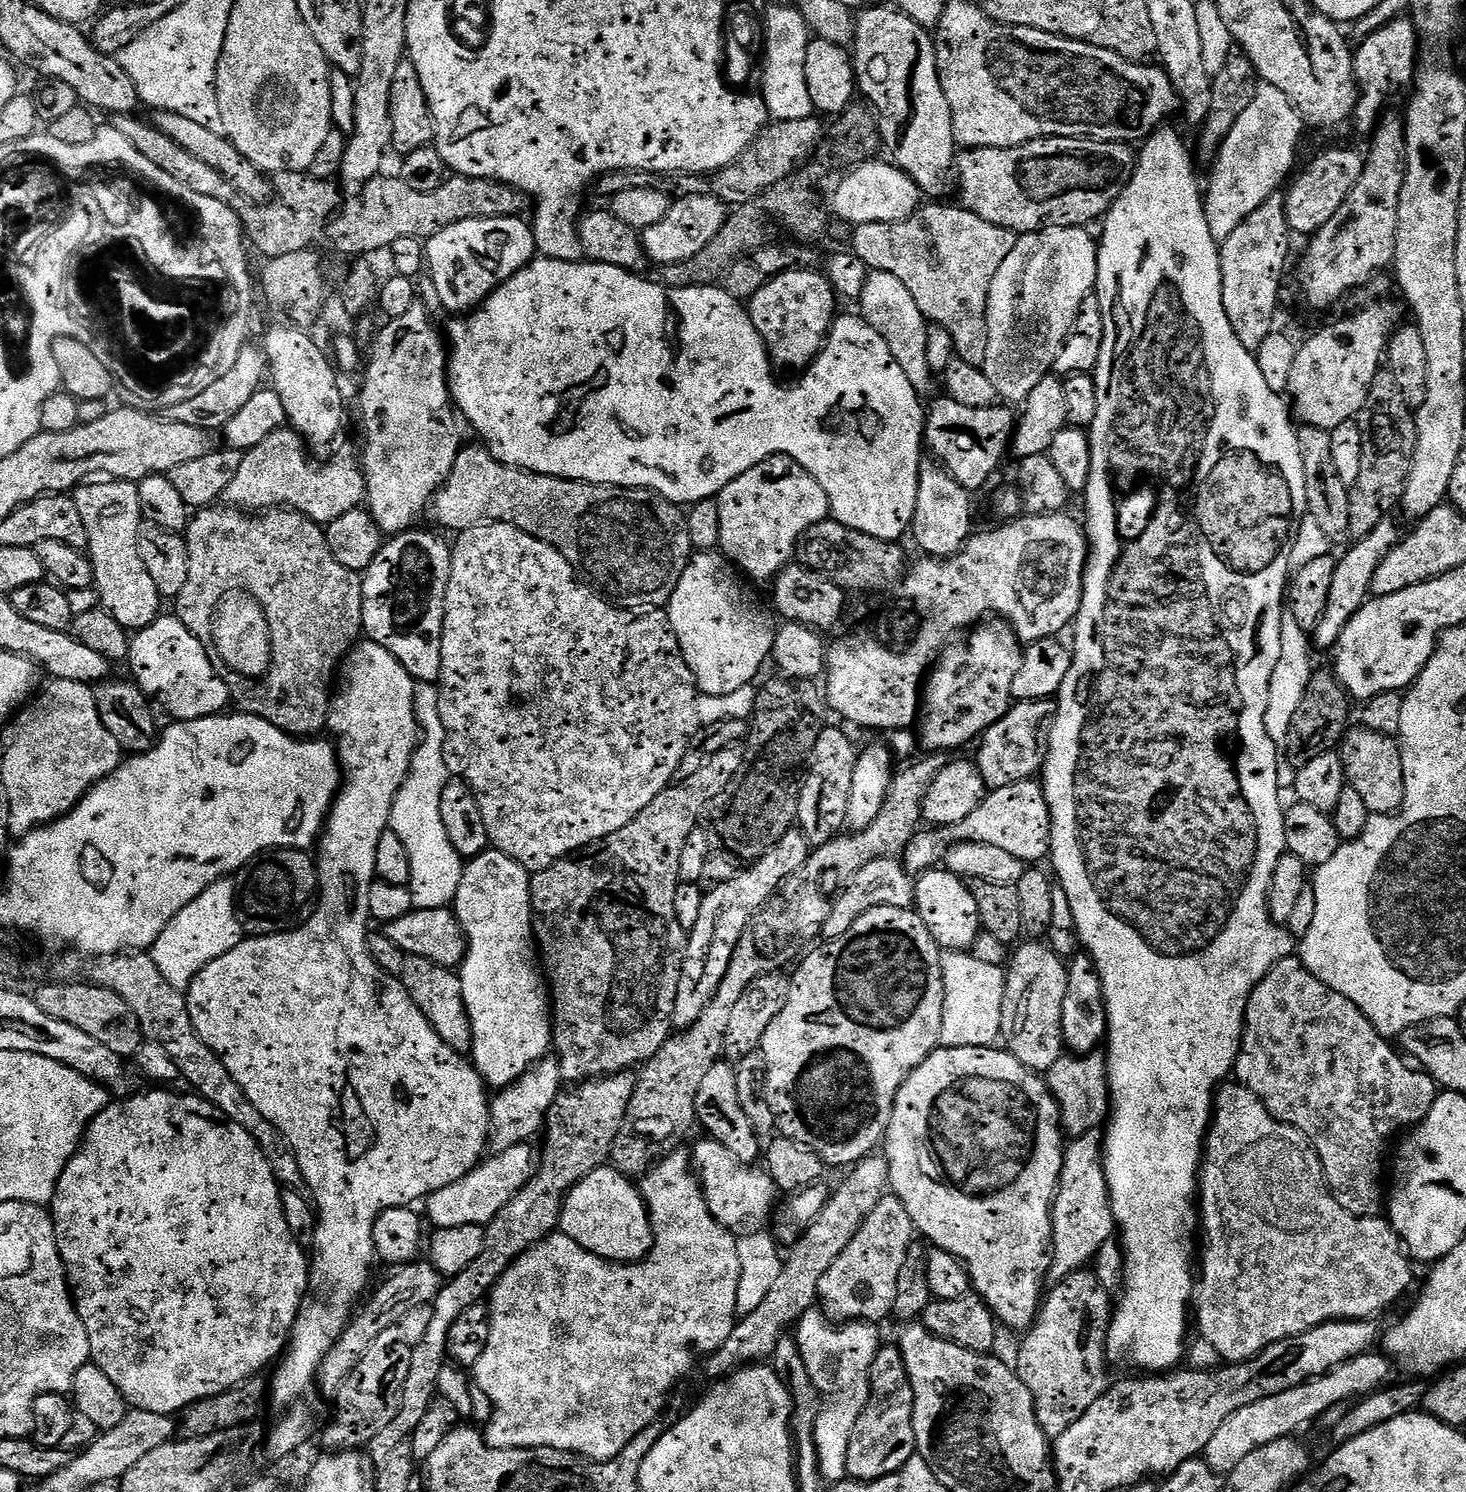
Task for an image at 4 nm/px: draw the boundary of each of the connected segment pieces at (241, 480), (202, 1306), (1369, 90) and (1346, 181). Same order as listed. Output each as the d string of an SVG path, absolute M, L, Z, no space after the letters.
M288 426L279 428L277 432L270 434L270 438L244 452L238 474L230 481L230 486L226 486L223 503L241 510L272 510L279 506L284 510L300 512L303 516L309 516L316 524L326 526L334 518L361 507L366 500L366 477L357 453L355 456L348 448L338 452L323 462L317 462L310 458L305 442L297 432Z
M141 1090L135 1096L117 1099L89 1122L80 1147L60 1176L50 1215L72 1299L76 1301L76 1309L90 1338L91 1363L99 1366L102 1374L118 1386L133 1409L172 1416L202 1398L237 1388L250 1377L263 1373L263 1368L285 1351L296 1315L310 1292L310 1256L304 1253L307 1252L305 1245L290 1234L290 1226L286 1226L286 1214L282 1214L280 1201L282 1185L258 1142L200 1096L168 1092L172 1090L156 1091L160 1092Z
M1397 18L1384 24L1380 29L1374 30L1355 45L1352 65L1359 96L1354 113L1354 125L1356 124L1358 131L1364 134L1373 132L1377 122L1389 107L1388 95L1395 88L1406 87L1407 89L1413 83L1418 71L1416 40L1418 41L1418 33L1411 19Z
M1328 148L1325 152L1318 153L1300 173L1295 173L1292 186L1288 192L1286 190L1284 205L1289 229L1297 237L1300 235L1308 238L1313 232L1326 226L1326 222L1330 222L1330 218L1338 214L1338 206L1346 202L1350 190L1354 190L1354 182L1358 182L1363 169L1364 156L1351 152L1348 148Z

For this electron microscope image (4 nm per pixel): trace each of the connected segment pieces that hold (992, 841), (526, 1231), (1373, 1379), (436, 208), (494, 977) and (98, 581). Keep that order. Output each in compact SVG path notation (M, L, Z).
M1039 779L1014 782L1010 786L991 789L984 800L966 818L957 824L937 827L932 832L917 831L915 838L904 847L902 863L907 872L919 874L931 872L936 864L945 859L949 848L960 844L964 840L986 842L986 846L1002 846L1014 858L1025 862L1040 862L1040 859L1049 855L1052 847L1052 819L1048 803L1044 797L1044 786Z
M615 1072L612 1076L598 1076L577 1083L569 1090L561 1091L556 1103L550 1106L548 1118L542 1129L544 1153L538 1156L536 1175L529 1178L526 1186L494 1214L494 1218L484 1228L482 1254L462 1270L462 1274L441 1283L440 1292L432 1300L432 1313L422 1342L412 1345L410 1371L400 1391L400 1405L382 1430L372 1439L371 1459L382 1462L394 1454L394 1450L405 1447L411 1441L418 1422L422 1422L426 1410L438 1396L438 1374L442 1374L448 1360L448 1339L450 1326L462 1315L462 1310L481 1303L491 1293L492 1287L502 1278L504 1271L523 1252L540 1244L547 1236L553 1235L560 1227L560 1211L564 1209L564 1199L579 1180L586 1178L594 1170L609 1163L614 1146L614 1138L622 1130L630 1098L634 1098L637 1073Z
M1383 1351L1363 1352L1360 1356L1350 1358L1350 1362L1342 1362L1342 1366L1334 1366L1334 1370L1326 1370L1326 1374L1318 1374L1302 1382L1302 1386L1294 1386L1290 1390L1282 1390L1282 1394L1262 1398L1250 1406L1242 1406L1242 1410L1238 1410L1238 1414L1230 1414L1230 1418L1226 1418L1226 1422L1222 1422L1222 1427L1215 1432L1214 1438L1210 1438L1202 1453L1203 1459L1207 1460L1214 1471L1221 1474L1230 1473L1234 1466L1238 1466L1238 1462L1242 1462L1242 1458L1246 1458L1246 1454L1250 1454L1250 1450L1258 1450L1258 1446L1266 1446L1269 1442L1278 1442L1282 1438L1299 1433L1296 1432L1299 1428L1306 1427L1311 1420L1319 1421L1330 1409L1345 1405L1343 1403L1346 1400L1350 1402L1385 1387L1393 1379L1392 1368L1394 1369L1393 1361Z
M381 174L379 176L374 177L370 182L366 182L364 185L362 185L362 187L359 189L358 194L356 194L360 196L354 197L353 200L346 201L344 204L344 209L342 209L341 212L338 213L337 216L333 218L332 225L330 225L328 228L328 236L330 239L332 239L333 246L336 247L337 250L340 251L342 255L350 256L349 258L360 258L360 257L363 257L365 254L370 254L366 252L382 251L383 253L385 250L388 250L391 244L397 241L398 238L414 238L414 239L420 240L421 242L427 242L427 240L429 240L431 236L433 236L434 234L438 234L442 230L446 230L446 226L454 226L454 222L466 222L470 218L506 218L507 216L520 216L521 213L523 213L522 210L524 208L524 203L526 203L526 197L523 192L519 192L518 189L516 188L511 188L508 184L499 184L499 182L497 182L496 180L487 180L486 178L470 178L469 176L457 176L455 174L452 174L452 175L449 175L447 182L445 182L442 186L438 186L438 190L434 190L433 192L431 192L431 194L422 194L419 192L419 190L414 190L411 188L411 186L406 186L406 182L402 182L399 178L399 175L396 175L396 174L392 174L392 176L388 176L388 175L389 174Z
M495 850L471 857L464 865L454 911L464 931L464 939L468 941L468 951L460 963L458 975L472 1027L470 1059L485 1085L489 1089L499 1090L513 1084L533 1064L545 1059L554 1044L550 1000L542 979L538 945L532 935L532 882L528 869L514 862L514 858Z
M115 478L85 482L75 489L74 499L82 514L82 522L86 525L86 555L92 562L94 593L100 599L97 600L99 607L110 613L129 633L142 631L160 619L162 597L142 562L142 554L138 554L142 517L136 484Z

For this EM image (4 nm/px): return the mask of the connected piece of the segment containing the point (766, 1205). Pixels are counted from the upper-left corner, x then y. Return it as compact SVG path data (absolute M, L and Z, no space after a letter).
M703 1138L696 1144L696 1149L691 1149L690 1155L694 1165L694 1171L700 1178L700 1186L704 1189L704 1197L710 1206L710 1214L724 1228L739 1230L743 1224L760 1224L773 1211L772 1203L778 1197L778 1189L773 1182L771 1176L763 1167L744 1164L738 1158L734 1158L734 1154L730 1154L730 1150L726 1150L726 1146L719 1144L717 1140L711 1138Z

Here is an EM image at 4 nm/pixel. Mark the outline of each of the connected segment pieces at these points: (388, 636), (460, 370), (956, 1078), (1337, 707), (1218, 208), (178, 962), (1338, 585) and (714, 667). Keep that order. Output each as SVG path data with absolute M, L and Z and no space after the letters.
M409 530L393 536L362 573L363 635L390 650L394 658L422 684L436 684L442 670L444 599L450 582L449 541L432 532Z
M534 258L525 268L518 270L518 274L494 289L479 308L449 320L452 321L448 324L448 332L446 328L446 336L450 344L452 339L456 347L456 353L454 350L448 352L448 387L452 389L452 399L459 415L472 423L473 430L484 439L481 440L483 447L498 458L498 462L543 476L580 480L583 484L649 488L674 504L691 506L699 500L719 497L726 485L746 474L746 470L758 466L758 462L771 456L789 456L816 479L822 490L826 490L831 519L854 530L862 530L862 534L893 542L899 541L899 536L909 531L918 498L918 474L922 459L920 448L922 452L926 408L920 405L922 396L894 360L894 354L886 346L882 334L878 334L878 330L874 330L859 315L840 314L833 319L824 347L799 377L800 384L792 384L789 388L783 388L776 381L777 373L764 350L764 339L758 334L747 307L720 286L667 288L656 283L655 279L627 272L618 266Z
M996 1046L987 1048L935 1048L928 1057L902 1082L898 1098L894 1098L894 1110L890 1118L888 1132L882 1141L888 1147L886 1159L889 1166L891 1191L900 1199L902 1206L910 1214L915 1227L925 1236L929 1245L954 1254L968 1269L975 1295L988 1303L988 1309L1001 1325L1013 1328L1019 1334L1027 1333L1040 1314L1042 1297L1046 1292L1044 1279L1049 1279L1052 1271L1052 1202L1056 1199L1056 1187L1062 1174L1066 1151L1066 1133L1060 1123L1060 1107L1056 1104L1052 1091L1037 1073L1031 1072L1018 1058Z
M1313 671L1310 686L1306 686L1306 694L1302 694L1302 706L1294 710L1294 722L1290 722L1290 734L1286 734L1286 746L1282 750L1283 755L1288 755L1293 769L1306 766L1306 762L1318 758L1318 754L1331 752L1339 745L1350 727L1348 704L1350 697L1335 671Z
M1264 86L1257 91L1254 102L1250 102L1250 106L1246 106L1244 113L1234 122L1234 130L1230 130L1226 142L1216 156L1215 164L1210 168L1212 181L1206 184L1204 213L1210 226L1210 234L1217 242L1230 238L1230 234L1234 234L1234 230L1238 230L1238 226L1242 226L1242 222L1250 218L1250 214L1254 214L1254 210L1258 210L1258 206L1262 206L1266 198L1275 196L1281 191L1280 183L1284 179L1287 181L1293 173L1296 147L1300 144L1300 135L1303 132L1306 132L1306 125L1294 105L1286 98L1286 94L1282 94L1282 90Z
M225 878L202 890L202 894L198 894L190 906L179 912L170 926L158 934L151 946L150 955L154 966L158 966L162 978L166 978L170 986L187 990L203 968L222 958L222 954L234 950L241 939L242 929L236 910L236 885L231 879Z
M1389 518L1378 522L1378 526L1374 526L1374 530L1366 534L1366 538L1355 541L1351 545L1353 548L1344 557L1341 555L1337 559L1334 582L1330 582L1330 596L1322 618L1314 629L1314 644L1317 649L1319 647L1335 649L1336 643L1340 641L1342 630L1346 630L1350 618L1354 618L1356 611L1369 599L1374 570L1378 570L1378 562L1382 562L1382 558L1386 558L1386 554L1390 554L1392 547L1402 538L1402 532L1396 529L1394 521L1395 519Z
M713 550L693 553L666 605L672 632L678 638L680 652L701 695L720 697L722 694L734 693L746 684L752 684L771 655L775 631L770 630L767 620L758 609L747 608L745 604L750 603L752 598L736 576L738 577L737 569L722 552Z

